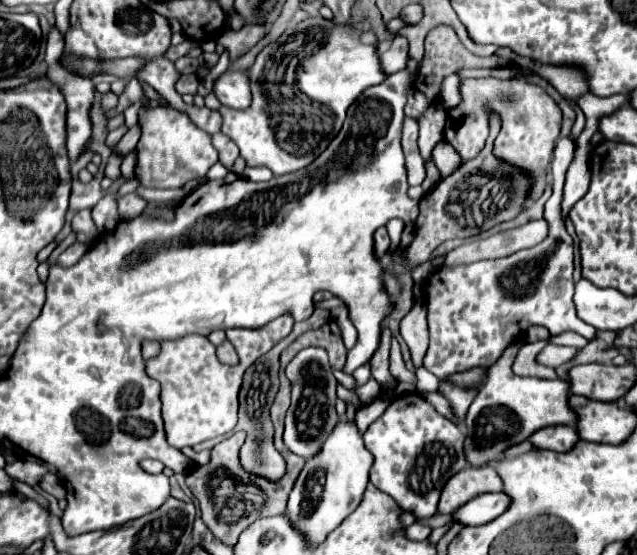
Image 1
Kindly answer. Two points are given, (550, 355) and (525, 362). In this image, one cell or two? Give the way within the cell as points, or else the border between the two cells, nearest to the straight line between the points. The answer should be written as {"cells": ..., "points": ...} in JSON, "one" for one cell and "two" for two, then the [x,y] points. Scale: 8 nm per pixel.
{"cells":"two","points":[[548,343],[547,346],[545,346],[545,348],[543,348],[537,354],[536,361],[539,364],[542,364],[543,366],[548,366],[555,369]]}

